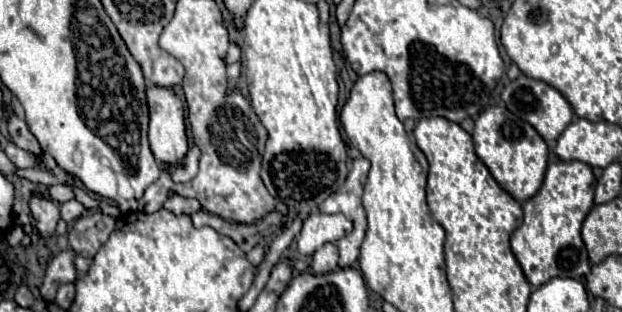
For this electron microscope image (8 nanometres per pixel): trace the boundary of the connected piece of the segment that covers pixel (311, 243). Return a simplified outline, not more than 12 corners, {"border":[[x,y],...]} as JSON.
{"border":[[309,214],[297,250],[311,256],[351,232],[343,214]]}

